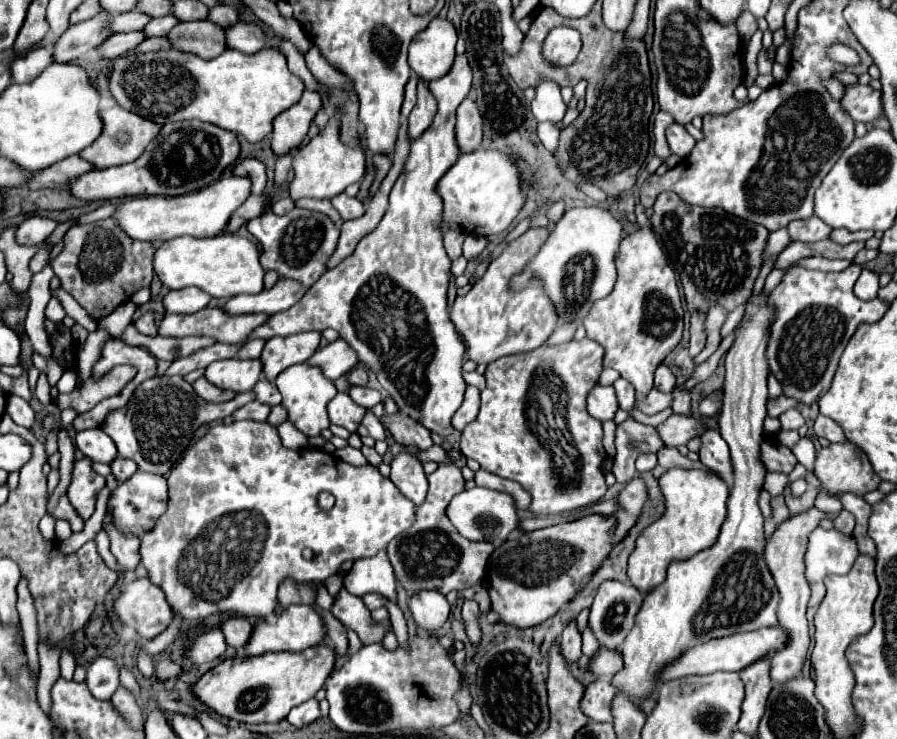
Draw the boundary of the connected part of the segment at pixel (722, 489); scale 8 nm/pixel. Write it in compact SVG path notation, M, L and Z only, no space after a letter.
M670 469L666 475L662 475L660 487L666 497L666 513L656 523L652 523L650 527L646 527L642 531L642 535L636 541L636 549L628 561L628 579L642 595L650 593L654 587L658 587L666 579L666 569L670 567L672 561L690 559L692 555L700 553L702 549L712 547L716 543L720 527L726 519L728 485L714 473L706 473L706 471L698 471L698 469Z

